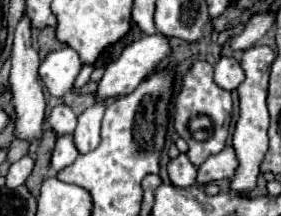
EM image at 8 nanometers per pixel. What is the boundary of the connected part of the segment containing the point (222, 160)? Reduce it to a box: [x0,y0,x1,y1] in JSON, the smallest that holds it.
[197,145,239,183]

